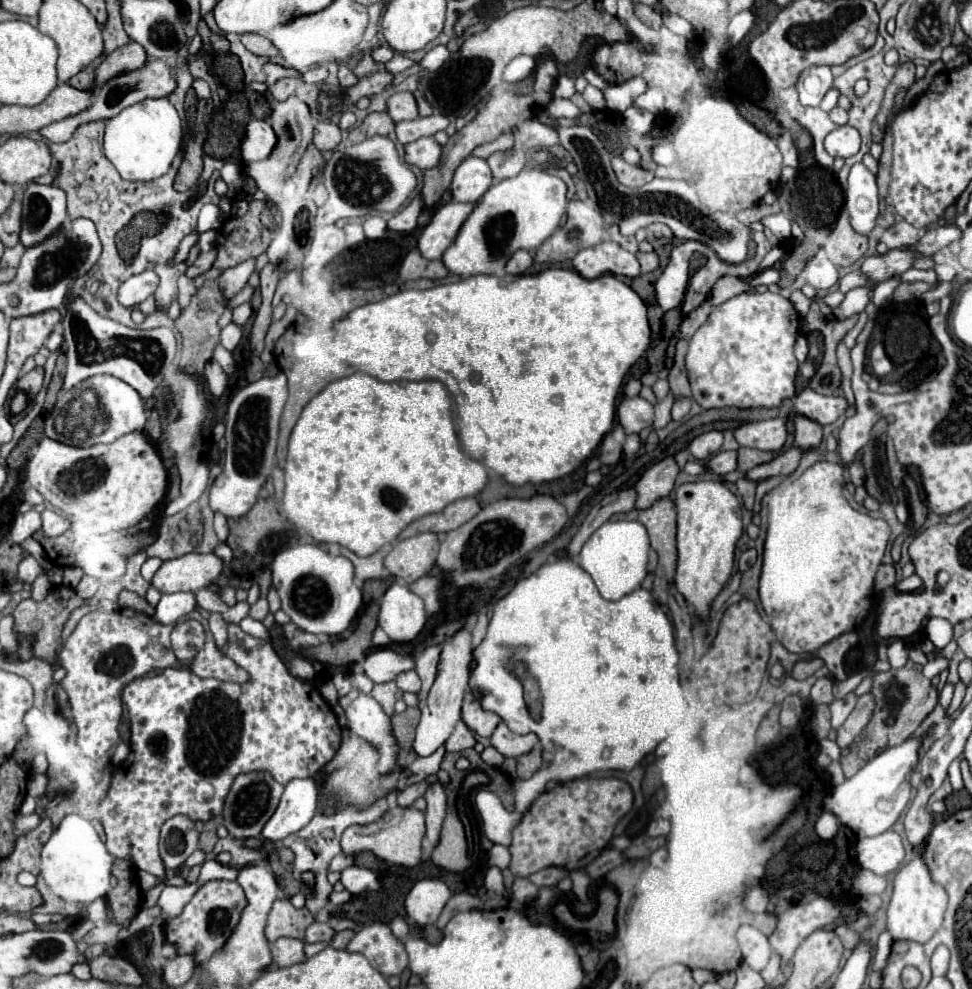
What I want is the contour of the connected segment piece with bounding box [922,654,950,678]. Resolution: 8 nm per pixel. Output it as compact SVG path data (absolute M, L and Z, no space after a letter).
M940 654L938 658L930 660L930 662L922 668L922 672L924 672L924 676L926 676L926 678L934 678L934 676L938 676L942 670L946 670L946 668L948 668L948 664L950 664L950 660L948 660L948 658L944 658L944 656Z

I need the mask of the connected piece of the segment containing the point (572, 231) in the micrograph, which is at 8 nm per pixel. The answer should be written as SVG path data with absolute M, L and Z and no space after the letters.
M570 200L570 202L568 202L568 218L566 218L566 224L564 224L552 238L548 238L548 240L538 248L536 260L538 260L538 262L552 262L552 260L558 262L558 260L564 260L564 258L574 256L578 250L590 248L590 246L600 244L600 242L604 242L604 240L616 242L620 248L628 250L628 252L634 254L634 256L636 256L638 252L638 242L636 242L634 236L628 236L628 238L622 236L616 226L612 226L610 230L606 230L606 228L602 226L602 216L600 216L598 212L594 212L594 208L586 206L582 200Z

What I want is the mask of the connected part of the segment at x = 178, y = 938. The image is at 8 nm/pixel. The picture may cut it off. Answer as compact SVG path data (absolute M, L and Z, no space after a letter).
M212 880L204 884L194 898L186 904L182 914L174 920L166 922L166 940L174 942L178 948L178 954L194 954L196 962L202 964L206 962L216 950L224 946L228 936L232 934L234 926L240 920L240 912L246 906L244 890L238 882L228 882L228 880Z

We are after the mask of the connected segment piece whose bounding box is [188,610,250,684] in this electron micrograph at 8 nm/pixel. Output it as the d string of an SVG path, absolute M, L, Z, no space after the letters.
M194 610L194 612L188 614L188 618L202 622L204 628L206 628L206 644L198 652L198 656L192 664L194 674L198 674L200 678L218 678L218 680L224 680L224 682L238 682L238 684L248 682L250 674L244 668L240 668L238 664L234 664L232 658L224 656L222 650L214 644L214 638L208 632L208 622L200 616L200 612Z

